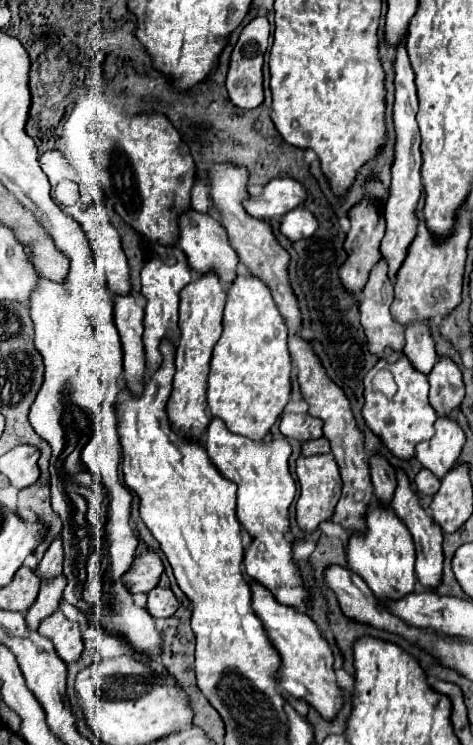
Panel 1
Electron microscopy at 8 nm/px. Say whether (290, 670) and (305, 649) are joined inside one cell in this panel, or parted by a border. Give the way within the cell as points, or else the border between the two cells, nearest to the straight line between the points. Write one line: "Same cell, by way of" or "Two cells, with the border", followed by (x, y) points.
Same cell, by way of (301, 663)

